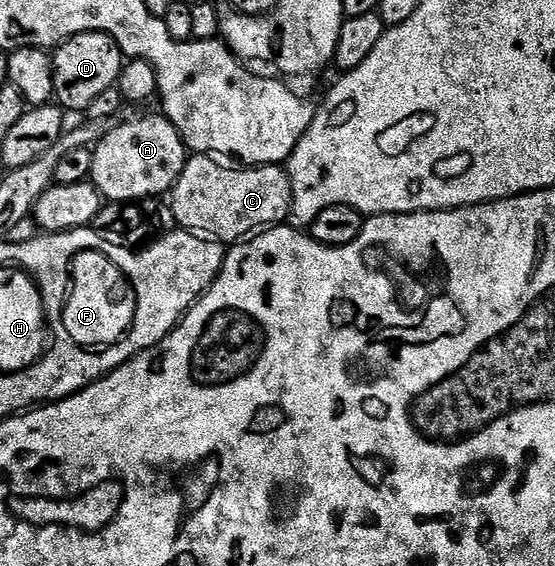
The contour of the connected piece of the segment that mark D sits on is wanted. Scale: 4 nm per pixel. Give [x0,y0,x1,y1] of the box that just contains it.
[51,30,123,112]

